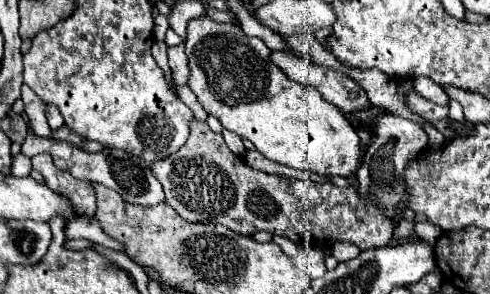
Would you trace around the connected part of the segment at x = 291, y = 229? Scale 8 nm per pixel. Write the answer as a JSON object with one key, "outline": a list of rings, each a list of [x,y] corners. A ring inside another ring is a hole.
{"outline":[[[190,121],[188,141],[168,159],[152,163],[154,177],[162,183],[166,203],[188,223],[224,225],[240,235],[270,231],[290,241],[314,249],[330,247],[340,239],[364,247],[382,247],[392,239],[394,223],[378,211],[378,205],[362,203],[356,187],[340,189],[332,183],[314,183],[268,175],[248,167],[234,155],[222,135],[214,133],[206,121]]]}

